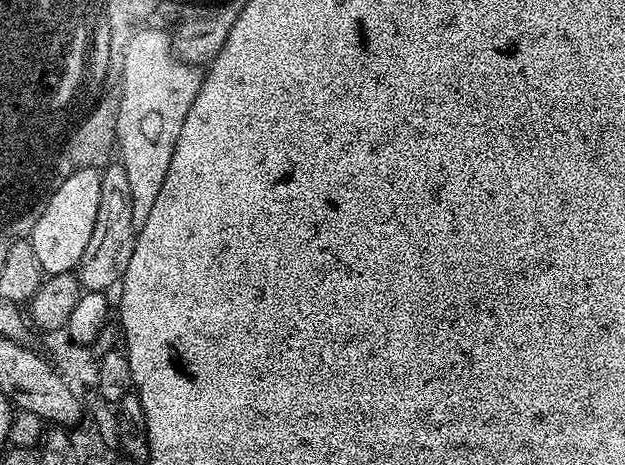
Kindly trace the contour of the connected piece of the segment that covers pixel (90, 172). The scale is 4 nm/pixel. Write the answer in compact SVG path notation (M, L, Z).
M83 165L78 169L79 171L72 172L67 179L65 176L57 184L40 221L36 221L32 233L28 236L46 275L73 272L81 261L95 226L102 171L97 167Z

